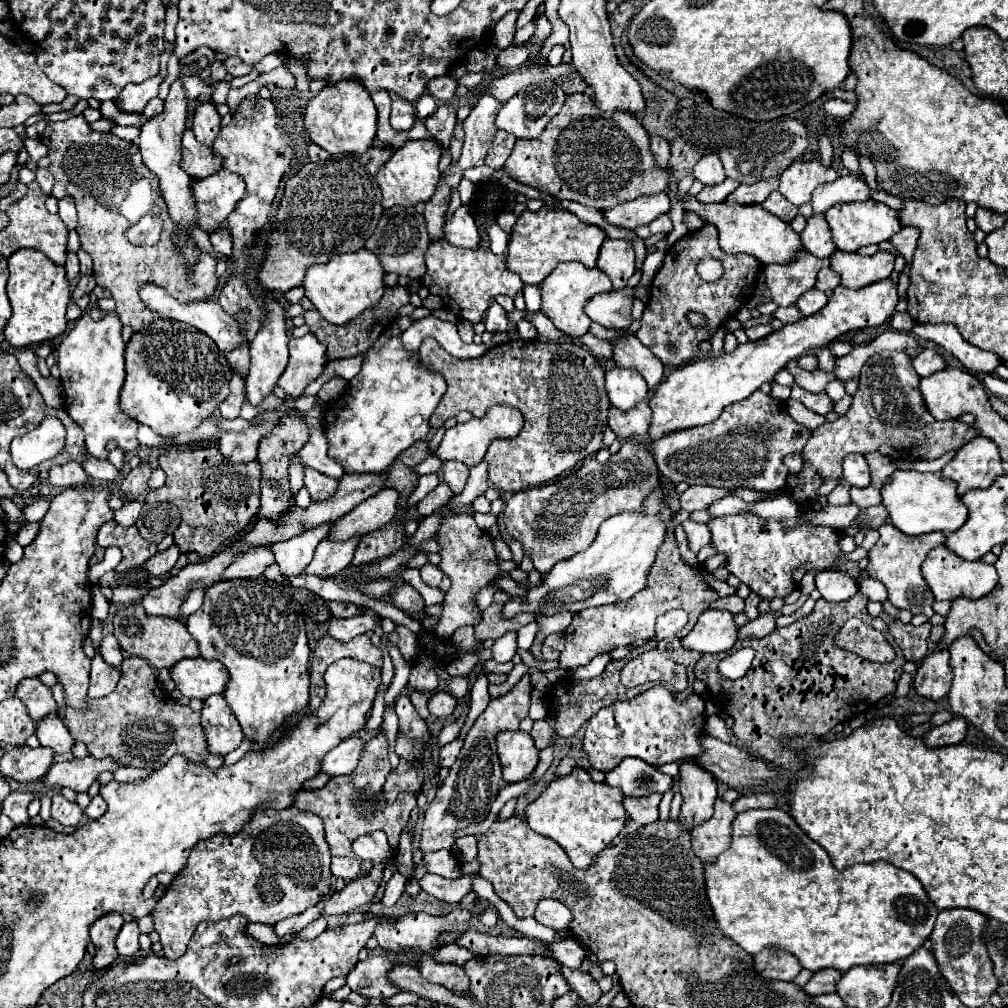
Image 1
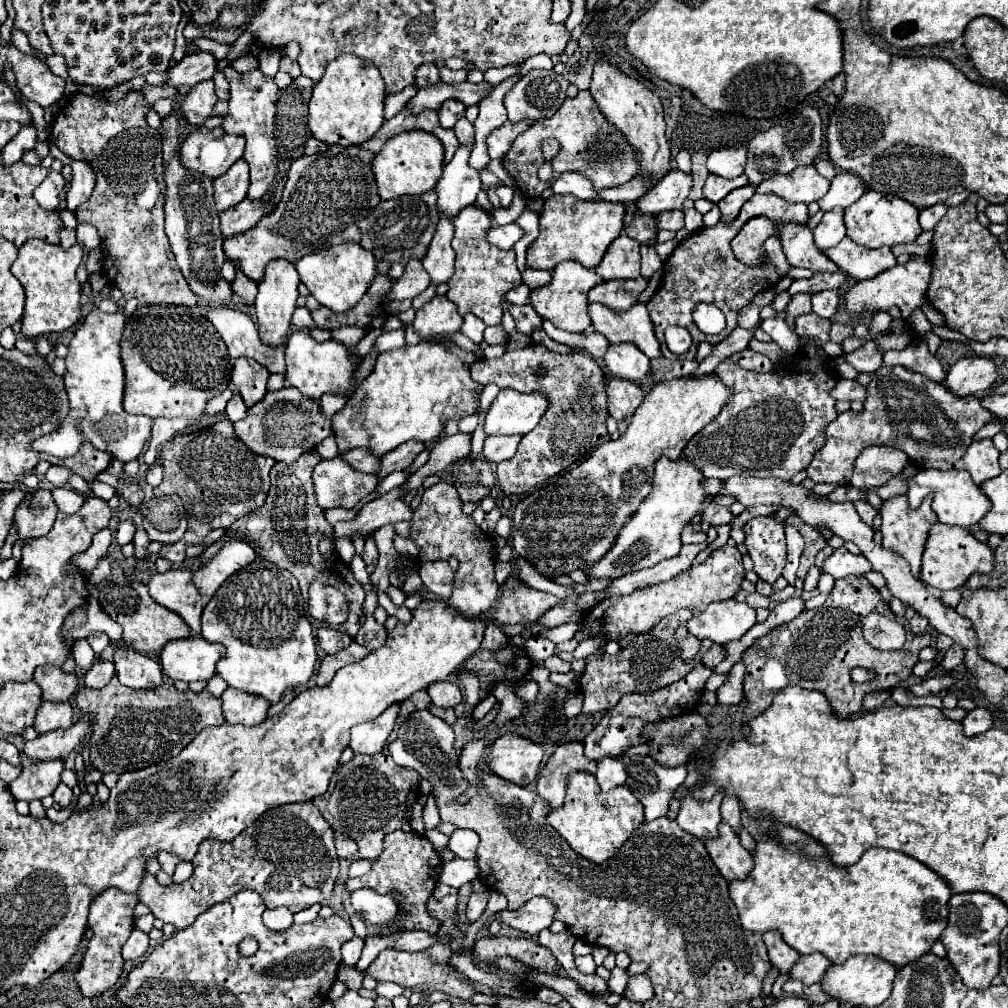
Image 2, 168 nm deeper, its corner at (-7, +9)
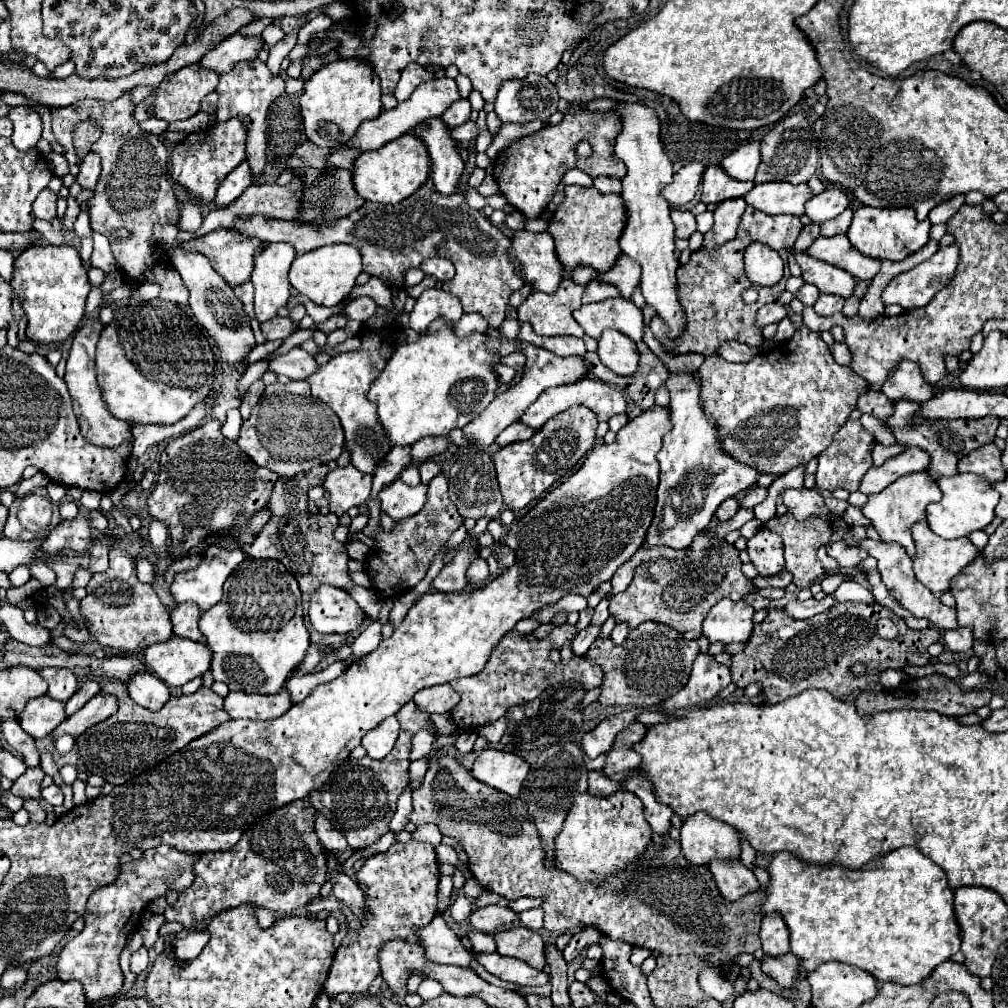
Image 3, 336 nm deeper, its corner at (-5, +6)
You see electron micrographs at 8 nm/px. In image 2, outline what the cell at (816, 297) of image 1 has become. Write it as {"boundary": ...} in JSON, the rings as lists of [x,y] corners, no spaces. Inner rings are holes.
{"boundary":[[[827,290],[813,296],[813,312],[821,318],[833,318],[841,304],[841,290]]]}

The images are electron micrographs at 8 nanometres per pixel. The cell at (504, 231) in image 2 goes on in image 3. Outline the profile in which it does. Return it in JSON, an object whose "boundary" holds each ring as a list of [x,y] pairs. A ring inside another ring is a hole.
{"boundary":[[[519,229],[511,237],[509,261],[515,265],[519,277],[533,287],[533,291],[555,293],[563,279],[561,265],[555,255],[553,237],[547,231],[531,233]]]}

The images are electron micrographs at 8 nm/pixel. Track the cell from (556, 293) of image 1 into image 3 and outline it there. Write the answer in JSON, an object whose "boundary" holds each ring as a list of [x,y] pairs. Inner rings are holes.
{"boundary":[[[563,277],[555,293],[531,293],[517,307],[517,317],[519,321],[529,321],[537,335],[583,337],[583,327],[573,319],[573,311],[581,307],[583,291],[583,285],[573,283],[571,277]]]}

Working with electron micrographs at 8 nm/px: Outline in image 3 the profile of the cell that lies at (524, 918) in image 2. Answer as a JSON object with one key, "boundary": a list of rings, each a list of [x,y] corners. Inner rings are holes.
{"boundary":[[[487,905],[471,913],[469,923],[473,929],[483,931],[483,933],[495,933],[497,927],[511,927],[513,923],[519,921],[519,915],[509,909],[509,907],[499,907],[499,905]]]}

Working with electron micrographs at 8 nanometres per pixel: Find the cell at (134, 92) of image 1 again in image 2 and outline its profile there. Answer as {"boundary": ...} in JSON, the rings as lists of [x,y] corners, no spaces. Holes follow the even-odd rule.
{"boundary":[[[195,52],[195,54],[187,54],[177,66],[171,68],[171,76],[169,76],[169,86],[193,86],[197,82],[203,80],[211,80],[213,74],[217,72],[217,58],[213,56],[213,52]]]}

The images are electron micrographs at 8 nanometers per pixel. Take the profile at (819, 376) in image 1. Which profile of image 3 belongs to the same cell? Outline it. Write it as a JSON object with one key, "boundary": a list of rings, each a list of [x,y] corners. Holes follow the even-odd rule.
{"boundary":[[[723,343],[719,349],[721,349],[719,355],[723,359],[737,361],[737,363],[739,361],[745,363],[745,361],[749,361],[749,357],[753,357],[753,353],[757,353],[755,347],[749,347],[749,345],[743,345],[743,343]]]}

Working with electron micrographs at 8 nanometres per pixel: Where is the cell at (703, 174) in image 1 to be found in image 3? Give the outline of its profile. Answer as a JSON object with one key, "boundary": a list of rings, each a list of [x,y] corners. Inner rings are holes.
{"boundary":[[[745,143],[741,145],[737,151],[729,153],[723,161],[721,167],[725,169],[725,173],[729,173],[729,177],[739,179],[739,181],[753,181],[757,165],[761,163],[759,157],[759,143]]]}

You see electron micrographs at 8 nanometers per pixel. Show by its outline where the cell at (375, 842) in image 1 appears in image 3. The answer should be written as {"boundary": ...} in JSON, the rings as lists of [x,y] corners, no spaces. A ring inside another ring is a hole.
{"boundary":[[[395,841],[389,851],[371,855],[361,871],[357,871],[357,885],[369,897],[369,915],[359,933],[347,935],[343,947],[337,949],[329,977],[325,981],[325,991],[333,997],[339,993],[361,995],[369,989],[371,981],[381,975],[377,963],[377,951],[385,939],[405,939],[407,943],[419,943],[417,927],[425,927],[437,915],[437,883],[439,883],[439,863],[431,843],[401,843]]]}

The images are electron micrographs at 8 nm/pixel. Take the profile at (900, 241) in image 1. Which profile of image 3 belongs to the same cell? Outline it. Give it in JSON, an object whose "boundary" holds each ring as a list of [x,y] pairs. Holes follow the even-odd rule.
{"boundary":[[[957,195],[957,197],[953,197],[953,199],[945,201],[945,203],[939,203],[939,205],[929,213],[929,221],[931,221],[933,225],[937,225],[937,223],[947,223],[947,221],[957,213],[957,209],[959,209],[963,203],[965,203],[965,195]]]}

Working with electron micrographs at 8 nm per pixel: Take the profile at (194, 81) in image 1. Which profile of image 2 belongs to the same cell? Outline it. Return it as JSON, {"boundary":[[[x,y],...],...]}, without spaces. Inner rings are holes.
{"boundary":[[[145,86],[141,92],[149,106],[153,106],[161,98],[173,98],[178,94],[177,88],[171,86]]]}

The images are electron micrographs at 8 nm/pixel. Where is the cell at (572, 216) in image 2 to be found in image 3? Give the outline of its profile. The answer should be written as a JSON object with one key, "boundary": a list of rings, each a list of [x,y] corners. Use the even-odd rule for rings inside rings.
{"boundary":[[[577,185],[565,187],[565,197],[553,213],[547,231],[555,239],[555,253],[563,271],[571,273],[581,265],[589,265],[595,271],[609,271],[621,253],[619,235],[625,225],[625,209],[621,195],[601,195],[595,187],[583,189]]]}

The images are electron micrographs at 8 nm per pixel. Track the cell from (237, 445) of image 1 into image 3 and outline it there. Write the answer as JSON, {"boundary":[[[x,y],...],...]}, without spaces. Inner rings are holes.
{"boundary":[[[291,381],[289,385],[281,385],[281,383],[267,385],[267,389],[263,391],[261,397],[263,399],[255,405],[251,417],[247,421],[243,421],[241,433],[239,433],[239,439],[237,439],[241,449],[257,465],[269,467],[277,475],[291,475],[293,477],[299,471],[309,471],[311,467],[321,465],[321,463],[329,463],[331,459],[337,459],[341,455],[343,443],[345,443],[343,427],[341,427],[337,415],[331,411],[331,407],[321,403],[319,399],[315,399],[311,395],[307,381]]]}

